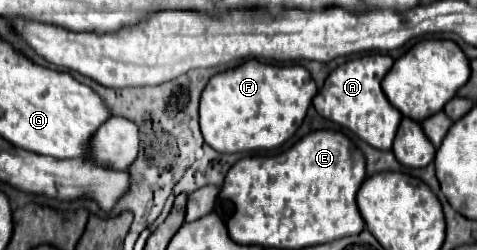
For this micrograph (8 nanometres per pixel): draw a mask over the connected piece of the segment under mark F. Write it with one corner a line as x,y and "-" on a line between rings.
248,59
242,65
214,75
200,97
200,129
206,143
220,153
242,153
254,149
274,149
288,141
302,125
318,87
302,65
272,65

